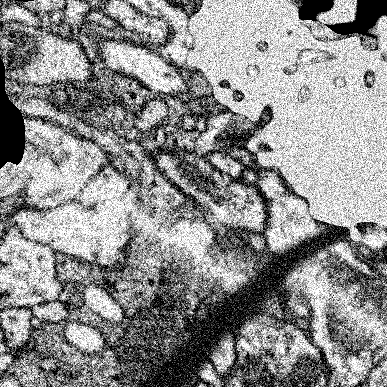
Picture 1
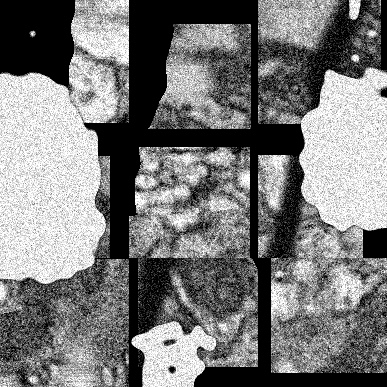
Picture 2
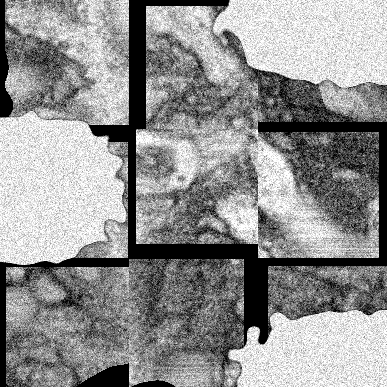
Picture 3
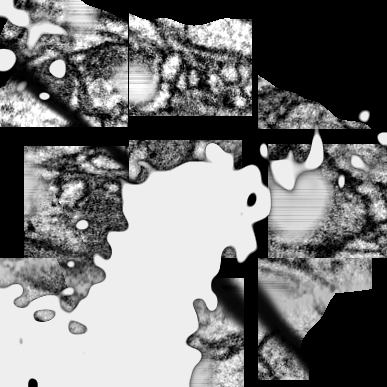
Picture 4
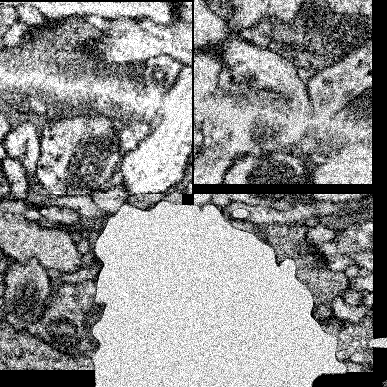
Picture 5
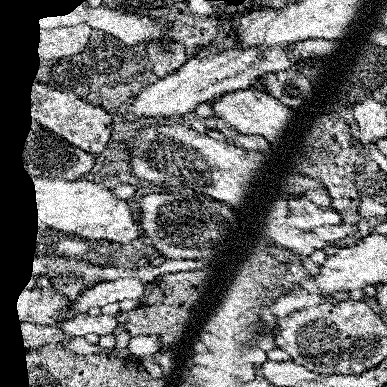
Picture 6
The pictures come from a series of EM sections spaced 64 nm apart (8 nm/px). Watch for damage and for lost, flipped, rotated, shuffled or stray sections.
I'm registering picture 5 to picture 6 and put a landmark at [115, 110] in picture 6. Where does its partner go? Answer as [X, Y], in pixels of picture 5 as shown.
[308, 71]

